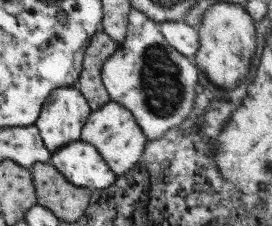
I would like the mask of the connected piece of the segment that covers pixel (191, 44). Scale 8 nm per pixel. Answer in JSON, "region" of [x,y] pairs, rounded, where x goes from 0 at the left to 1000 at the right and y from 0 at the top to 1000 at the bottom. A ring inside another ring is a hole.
{"region":[[[610,93],[585,106],[588,142],[625,204],[669,243],[710,257],[735,204],[735,159],[717,124],[665,97]]]}

